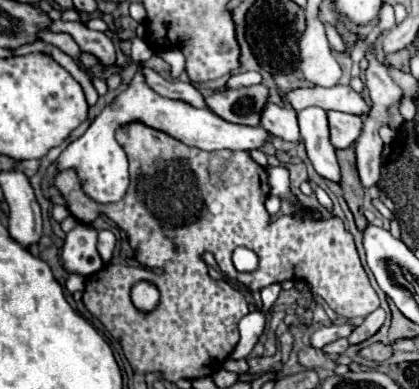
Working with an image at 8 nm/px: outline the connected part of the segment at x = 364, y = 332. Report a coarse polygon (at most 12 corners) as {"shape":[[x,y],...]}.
{"shape":[[374,310],[350,334],[354,346],[362,344],[384,324],[384,310]]}

